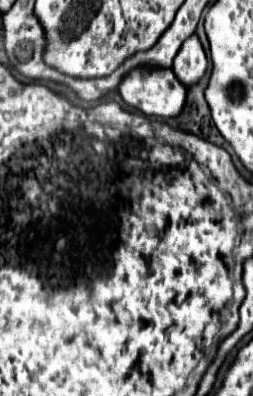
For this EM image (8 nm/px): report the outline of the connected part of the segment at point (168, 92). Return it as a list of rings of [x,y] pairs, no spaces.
[[[154,71],[154,75],[130,75],[118,89],[124,103],[146,117],[174,119],[182,113],[186,103],[186,87],[178,83],[172,71]]]

